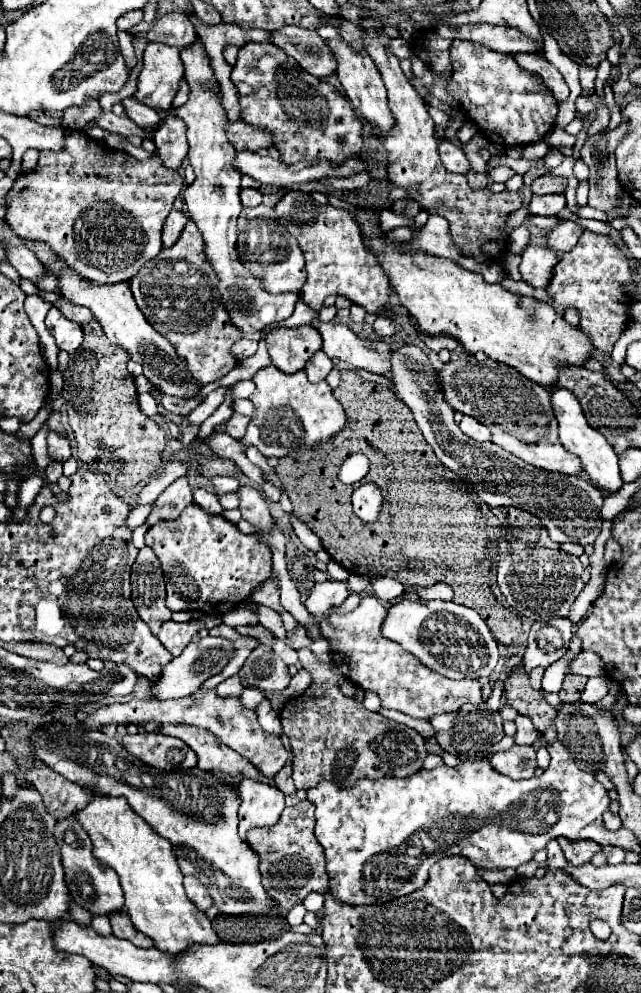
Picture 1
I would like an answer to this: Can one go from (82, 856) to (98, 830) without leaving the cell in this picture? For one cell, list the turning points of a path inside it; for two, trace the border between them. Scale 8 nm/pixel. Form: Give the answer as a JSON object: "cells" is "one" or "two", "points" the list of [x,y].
{"cells":"two","points":[[73,815],[88,833],[92,841],[92,854],[97,858],[97,861],[112,868],[116,872],[117,877],[119,877],[125,898],[123,911]]}

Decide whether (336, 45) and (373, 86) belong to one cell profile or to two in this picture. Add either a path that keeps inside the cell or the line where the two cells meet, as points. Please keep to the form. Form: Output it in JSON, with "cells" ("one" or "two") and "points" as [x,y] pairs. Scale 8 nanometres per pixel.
{"cells":"one","points":[[359,67]]}

